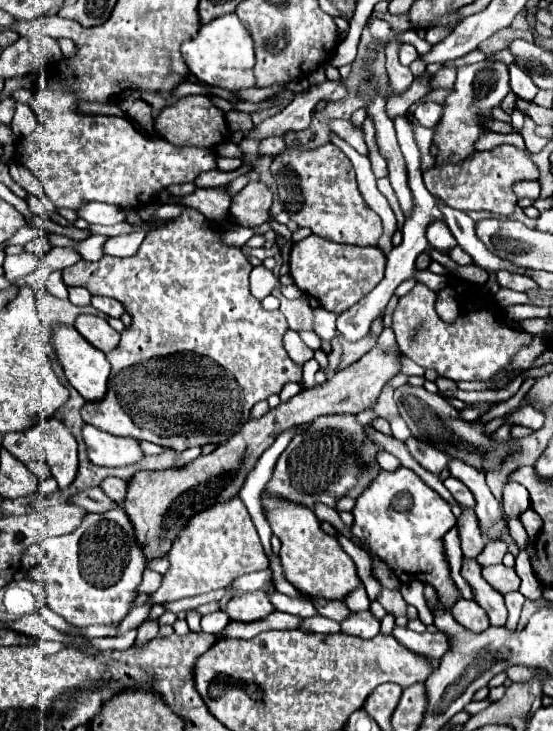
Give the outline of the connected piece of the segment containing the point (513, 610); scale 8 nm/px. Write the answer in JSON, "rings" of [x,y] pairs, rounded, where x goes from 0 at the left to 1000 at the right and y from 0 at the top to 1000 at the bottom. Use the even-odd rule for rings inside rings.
{"rings":[[[922,810],[922,813],[915,813],[915,815],[911,815],[911,821],[915,821],[919,837],[922,837],[915,859],[929,862],[929,859],[933,859],[933,851],[937,851],[937,845],[940,845],[940,832],[944,832],[944,826],[948,826],[948,821],[951,821],[951,818],[948,818],[940,810]]]}

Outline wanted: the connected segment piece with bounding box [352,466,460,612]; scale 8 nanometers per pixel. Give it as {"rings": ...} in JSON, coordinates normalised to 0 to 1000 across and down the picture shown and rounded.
{"rings":[[[731,637],[716,646],[691,643],[647,681],[637,703],[640,733],[647,733],[684,763],[691,763],[727,796],[759,793],[763,799],[788,804],[792,826],[799,826],[810,837],[817,834],[832,810],[814,788],[799,736],[825,717],[825,709],[814,689],[796,676],[788,676]]]}

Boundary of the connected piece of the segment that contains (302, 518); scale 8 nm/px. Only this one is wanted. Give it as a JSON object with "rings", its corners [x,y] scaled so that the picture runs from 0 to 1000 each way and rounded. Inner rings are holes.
{"rings":[[[481,679],[474,681],[481,698],[481,711],[492,728],[506,736],[506,772],[514,777],[514,791],[550,815],[586,818],[586,821],[622,821],[633,810],[651,804],[651,791],[637,763],[618,752],[611,736],[593,733],[579,722],[579,711],[561,695],[539,692],[532,687]]]}

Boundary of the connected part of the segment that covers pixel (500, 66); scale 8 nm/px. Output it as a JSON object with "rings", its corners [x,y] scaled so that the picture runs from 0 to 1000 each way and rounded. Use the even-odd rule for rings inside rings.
{"rings":[[[879,79],[875,85],[864,85],[864,88],[846,88],[846,90],[828,93],[825,115],[803,140],[803,159],[799,159],[796,170],[785,175],[788,178],[785,197],[792,200],[788,224],[835,222],[861,208],[857,194],[872,181],[868,161],[886,161],[886,150],[904,145],[911,131],[922,126],[919,109],[922,109],[919,90],[911,85],[890,82],[890,79]]]}

